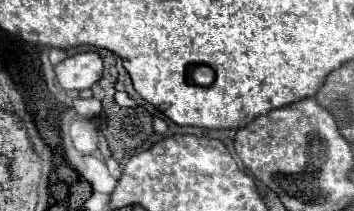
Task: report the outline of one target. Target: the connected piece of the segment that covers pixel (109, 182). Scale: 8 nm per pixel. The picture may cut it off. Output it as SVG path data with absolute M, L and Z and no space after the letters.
M84 155L84 165L82 165L80 175L90 183L94 191L112 193L112 189L116 187L116 179L108 173L104 161L94 155Z

